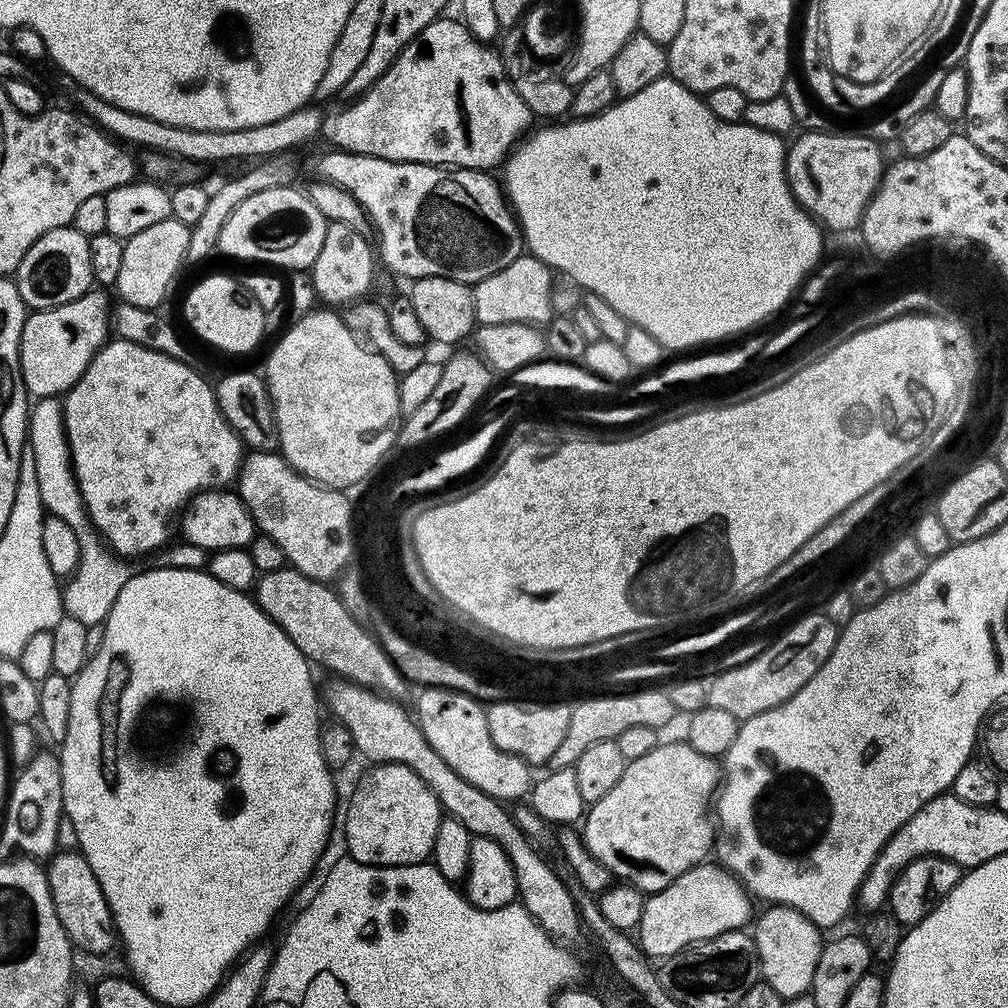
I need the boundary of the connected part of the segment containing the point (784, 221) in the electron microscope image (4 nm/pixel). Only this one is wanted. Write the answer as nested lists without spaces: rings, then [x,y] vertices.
[[[659,80],[646,86],[646,90],[638,90],[638,94],[617,99],[611,108],[594,118],[572,118],[569,121],[569,124],[552,122],[549,128],[537,127],[531,134],[525,135],[512,149],[502,168],[502,184],[508,203],[520,221],[527,251],[557,273],[565,272],[574,283],[581,284],[584,292],[606,298],[614,310],[626,317],[629,325],[648,331],[664,350],[708,344],[715,336],[735,337],[736,324],[750,325],[752,308],[756,308],[757,317],[762,317],[762,314],[784,300],[800,279],[800,271],[807,267],[810,257],[818,251],[816,228],[809,224],[807,217],[796,208],[788,194],[788,172],[784,168],[785,141],[780,141],[783,139],[774,132],[758,130],[743,122],[731,124],[714,118],[707,103],[697,93],[683,88],[677,80]]]

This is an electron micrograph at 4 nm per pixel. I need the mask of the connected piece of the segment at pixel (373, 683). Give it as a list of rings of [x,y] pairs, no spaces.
[[[285,566],[265,572],[254,585],[256,605],[282,629],[298,646],[303,656],[313,665],[321,664],[337,677],[361,684],[394,700],[403,701],[410,691],[394,662],[389,658],[375,635],[367,632],[365,625],[354,619],[340,601],[337,593],[327,583],[311,580],[298,569]]]

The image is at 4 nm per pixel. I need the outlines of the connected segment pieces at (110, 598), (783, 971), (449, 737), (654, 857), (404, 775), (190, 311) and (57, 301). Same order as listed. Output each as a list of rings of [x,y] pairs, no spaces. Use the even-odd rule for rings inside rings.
[[[40,398],[35,401],[30,412],[30,447],[36,451],[38,490],[42,493],[45,509],[51,515],[62,518],[62,522],[70,522],[74,534],[78,534],[80,561],[62,588],[64,611],[83,624],[103,624],[118,594],[122,594],[122,586],[126,586],[130,569],[105,544],[88,518],[80,487],[76,485],[76,476],[72,472],[72,455],[68,449],[68,435],[64,432],[64,409],[59,399]]]
[[[768,906],[763,910],[765,912],[760,917],[757,915],[754,920],[754,939],[763,983],[774,986],[781,998],[803,996],[811,989],[814,966],[818,966],[820,952],[824,949],[825,941],[820,940],[821,929],[793,908]]]
[[[424,688],[421,693],[414,707],[415,719],[426,742],[434,746],[438,758],[442,758],[450,770],[497,801],[520,802],[531,793],[533,765],[494,746],[494,738],[490,738],[488,713],[481,701],[448,688]]]
[[[687,742],[657,744],[654,750],[650,750],[650,754],[627,761],[618,783],[587,809],[582,820],[584,849],[612,872],[617,881],[645,894],[662,891],[680,875],[709,859],[714,848],[710,805],[717,795],[721,779],[721,765],[711,756],[698,754],[698,750],[694,750]]]
[[[377,764],[369,767],[369,769],[369,772],[357,782],[356,789],[353,790],[352,797],[348,800],[348,813],[344,816],[344,840],[348,843],[347,855],[363,864],[375,864],[378,868],[393,868],[394,866],[425,863],[432,855],[434,838],[438,834],[438,826],[442,819],[442,809],[438,798],[431,792],[430,786],[418,774],[414,774],[414,770],[410,770],[406,766],[401,764]]]
[[[208,276],[198,281],[184,300],[184,316],[206,343],[224,352],[252,352],[264,336],[266,313],[243,283],[232,276]]]
[[[71,226],[55,228],[50,230],[50,234],[42,234],[42,238],[38,238],[38,242],[26,250],[26,258],[22,258],[16,267],[14,279],[18,294],[29,309],[57,308],[66,302],[74,302],[74,298],[89,291],[94,284],[88,237]]]

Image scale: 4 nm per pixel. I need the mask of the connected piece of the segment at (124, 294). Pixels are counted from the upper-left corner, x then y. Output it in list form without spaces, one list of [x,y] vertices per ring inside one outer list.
[[[169,218],[125,240],[122,267],[114,285],[114,291],[120,295],[119,299],[130,306],[159,309],[160,303],[167,298],[180,267],[186,264],[191,232],[189,225]]]

